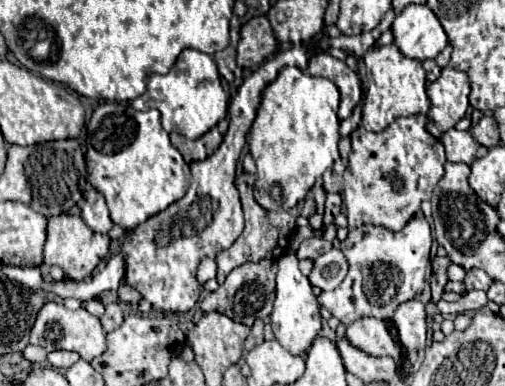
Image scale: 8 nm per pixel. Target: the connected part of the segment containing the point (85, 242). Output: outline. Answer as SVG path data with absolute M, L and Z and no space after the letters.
M62 213L62 215L48 219L48 239L46 239L46 245L44 245L44 263L58 265L64 271L66 279L82 281L84 277L88 277L96 269L96 265L108 253L108 245L110 245L108 235L94 233L82 221L82 217Z

